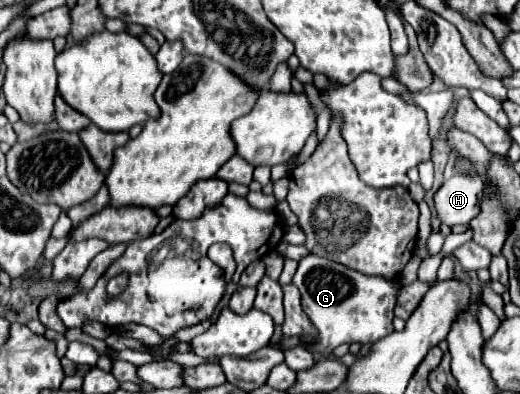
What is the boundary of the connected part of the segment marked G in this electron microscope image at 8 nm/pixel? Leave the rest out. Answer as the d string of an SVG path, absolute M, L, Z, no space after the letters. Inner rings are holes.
M307 254L305 258L299 260L293 284L301 292L303 310L305 314L309 314L309 320L315 326L317 336L311 344L307 342L305 346L298 338L282 337L280 343L282 351L302 345L313 354L329 356L333 348L337 348L339 344L353 344L353 342L369 344L393 332L393 308L399 294L395 278L367 276L339 262Z

